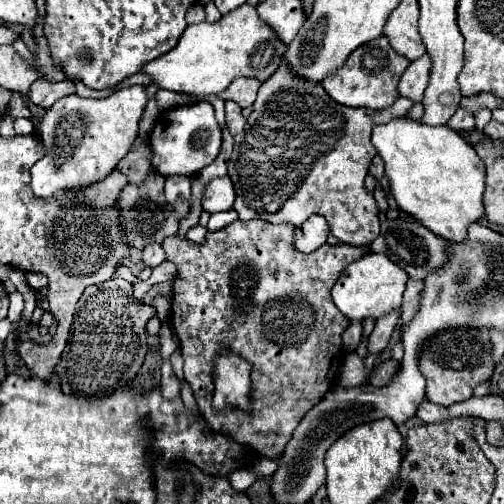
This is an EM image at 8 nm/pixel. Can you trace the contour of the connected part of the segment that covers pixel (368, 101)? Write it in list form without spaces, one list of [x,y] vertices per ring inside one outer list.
[[[381,35],[375,41],[369,41],[361,47],[357,47],[345,61],[345,65],[341,67],[341,71],[337,71],[337,75],[329,75],[323,81],[323,89],[327,91],[327,95],[347,107],[367,107],[367,109],[383,109],[389,107],[397,97],[397,83],[403,75],[403,71],[407,69],[409,61],[401,55],[397,55],[393,51],[393,47],[389,45],[389,39],[385,35]]]

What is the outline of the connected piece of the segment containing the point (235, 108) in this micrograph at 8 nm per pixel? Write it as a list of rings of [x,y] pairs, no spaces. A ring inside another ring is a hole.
[[[225,101],[225,109],[227,109],[227,127],[233,135],[237,135],[245,127],[245,117],[241,115],[241,107],[233,101]]]

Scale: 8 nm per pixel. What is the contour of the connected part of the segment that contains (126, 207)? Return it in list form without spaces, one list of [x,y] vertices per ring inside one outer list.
[[[149,171],[147,179],[139,185],[129,183],[119,199],[119,209],[121,209],[121,227],[125,227],[127,233],[127,243],[133,249],[143,249],[149,243],[163,243],[165,237],[175,235],[179,231],[179,219],[169,211],[169,203],[165,203],[165,193],[163,193],[165,177],[157,171]]]

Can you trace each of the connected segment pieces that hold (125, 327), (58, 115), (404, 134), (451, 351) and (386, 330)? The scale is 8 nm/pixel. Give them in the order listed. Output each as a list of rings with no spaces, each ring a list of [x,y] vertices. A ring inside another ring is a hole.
[[[115,277],[101,285],[87,287],[77,301],[67,347],[55,367],[61,389],[77,397],[103,397],[129,385],[143,365],[147,353],[145,327],[153,315],[155,307],[137,301],[133,297],[133,285],[125,279]]]
[[[133,85],[127,89],[119,89],[105,99],[83,99],[79,95],[69,95],[57,101],[45,115],[39,119],[35,129],[41,133],[41,141],[47,149],[45,157],[37,161],[31,169],[31,189],[37,197],[49,197],[57,191],[73,189],[73,187],[87,187],[93,185],[109,175],[115,165],[129,153],[133,141],[137,139],[139,121],[143,117],[147,105],[147,91],[143,85]]]
[[[399,117],[373,129],[373,145],[385,161],[389,189],[399,209],[413,215],[431,233],[461,243],[467,227],[485,217],[485,165],[475,149],[447,125],[433,127]]]
[[[455,327],[445,329],[439,335],[431,337],[421,347],[419,355],[419,371],[427,381],[425,395],[431,403],[449,407],[453,403],[467,401],[473,397],[473,389],[485,381],[489,381],[493,373],[495,361],[491,357],[491,341],[489,329],[473,329],[473,327]]]
[[[391,311],[389,315],[383,315],[381,319],[377,319],[373,333],[369,335],[369,353],[377,353],[381,349],[387,347],[397,323],[399,323],[399,315],[401,311]]]

